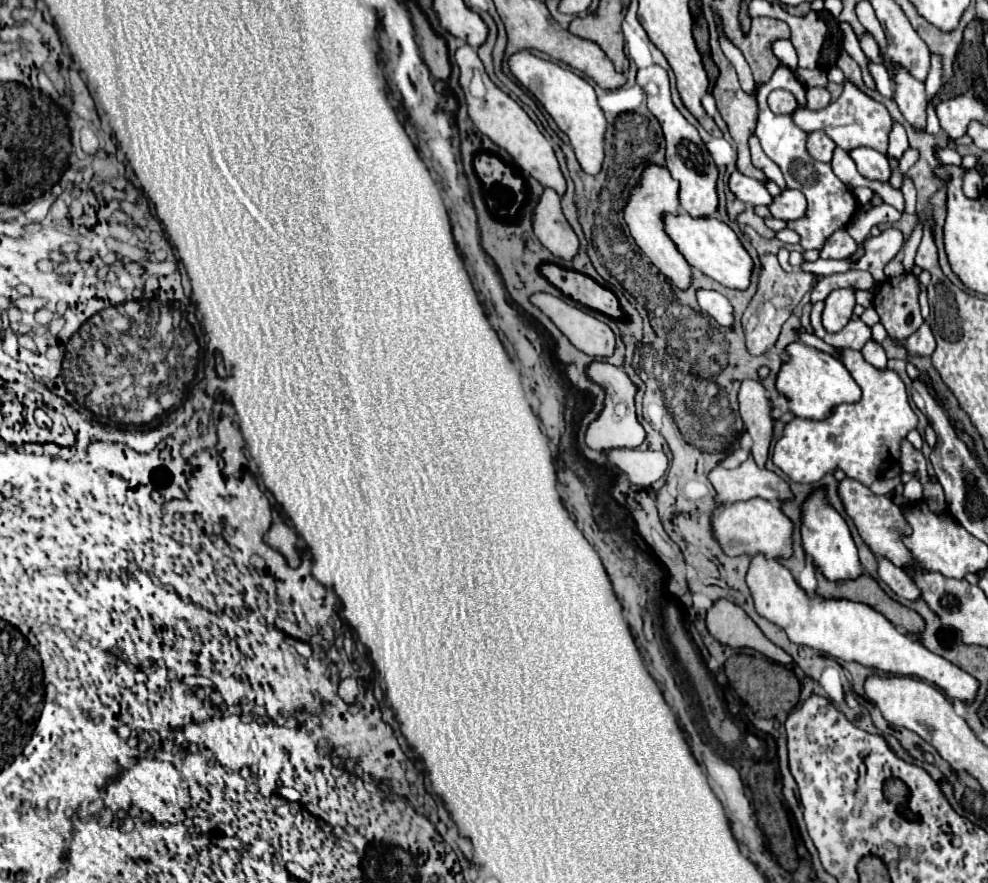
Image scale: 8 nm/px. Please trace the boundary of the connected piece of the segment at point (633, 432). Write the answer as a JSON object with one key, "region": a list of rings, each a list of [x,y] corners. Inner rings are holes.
{"region":[[[594,361],[588,367],[588,377],[594,383],[600,383],[608,391],[608,399],[604,403],[604,411],[600,413],[600,419],[596,419],[586,431],[586,445],[590,449],[598,449],[598,451],[600,449],[620,449],[620,447],[632,449],[632,447],[642,445],[646,439],[646,431],[636,417],[636,405],[634,405],[638,387],[632,383],[632,379],[626,375],[626,371],[620,367],[614,367],[606,361]]]}

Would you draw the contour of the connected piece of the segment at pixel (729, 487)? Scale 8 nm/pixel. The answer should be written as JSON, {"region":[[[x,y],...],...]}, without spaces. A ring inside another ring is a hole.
{"region":[[[748,459],[736,469],[716,467],[708,475],[708,479],[716,489],[718,505],[748,501],[754,497],[762,497],[778,505],[794,499],[788,483],[782,477],[778,477],[768,469],[760,469],[752,459]]]}

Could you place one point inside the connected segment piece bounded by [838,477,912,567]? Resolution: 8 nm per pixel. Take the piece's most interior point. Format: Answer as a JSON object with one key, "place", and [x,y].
{"place":[879,520]}

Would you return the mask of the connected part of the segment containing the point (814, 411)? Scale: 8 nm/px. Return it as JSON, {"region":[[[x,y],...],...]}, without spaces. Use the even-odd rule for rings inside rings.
{"region":[[[800,341],[788,345],[786,351],[788,351],[790,361],[786,361],[782,365],[782,369],[778,373],[776,387],[778,387],[780,393],[784,393],[788,397],[790,411],[796,417],[822,421],[822,419],[830,417],[836,411],[838,405],[860,401],[862,391],[860,391],[858,383],[852,379],[852,375],[848,373],[848,369],[844,367],[842,361],[838,361],[836,357],[832,357],[828,353],[822,353],[818,349],[806,347]]]}

